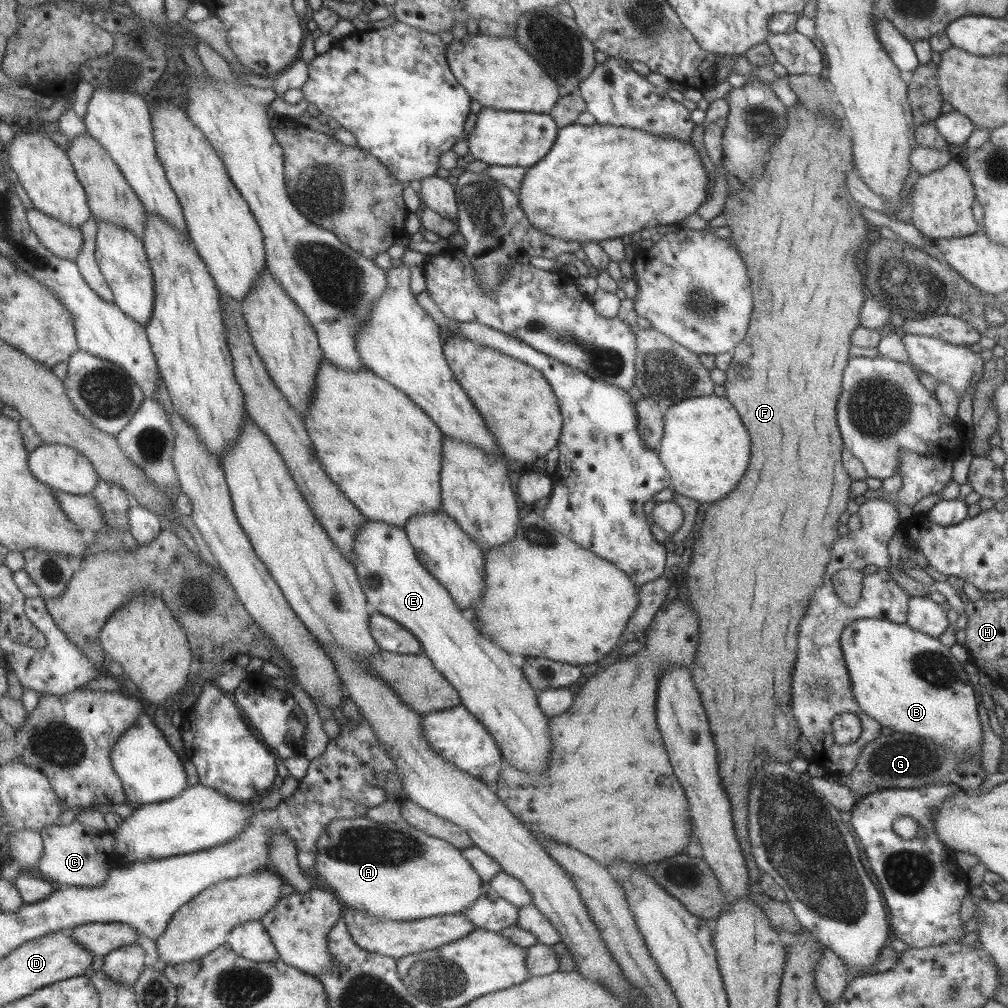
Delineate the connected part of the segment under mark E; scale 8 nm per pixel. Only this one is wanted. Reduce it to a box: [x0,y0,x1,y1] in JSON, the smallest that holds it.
[350,519,550,774]

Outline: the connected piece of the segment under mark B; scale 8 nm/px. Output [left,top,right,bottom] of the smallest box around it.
[839,618,980,756]

